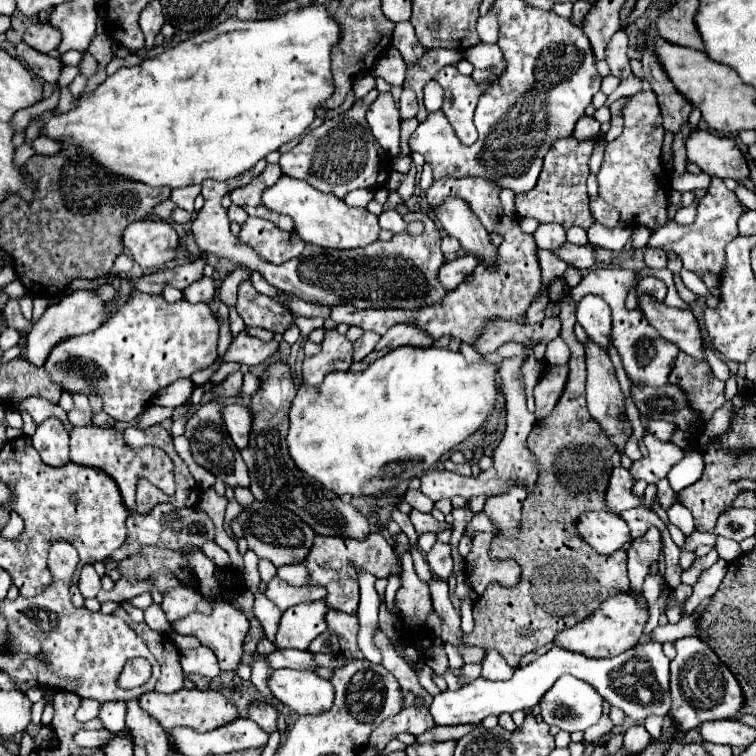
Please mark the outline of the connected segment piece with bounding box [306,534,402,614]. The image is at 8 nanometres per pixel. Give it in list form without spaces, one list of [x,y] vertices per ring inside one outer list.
[[[370,534],[366,540],[354,540],[354,538],[334,538],[334,536],[316,536],[314,548],[310,550],[310,556],[306,558],[306,568],[310,572],[310,584],[322,584],[328,590],[326,602],[334,610],[342,610],[346,614],[356,614],[358,610],[358,582],[348,574],[350,564],[356,564],[368,572],[372,572],[376,578],[390,578],[394,574],[402,574],[402,564],[398,556],[394,554],[394,548],[388,540],[384,540],[380,534]]]

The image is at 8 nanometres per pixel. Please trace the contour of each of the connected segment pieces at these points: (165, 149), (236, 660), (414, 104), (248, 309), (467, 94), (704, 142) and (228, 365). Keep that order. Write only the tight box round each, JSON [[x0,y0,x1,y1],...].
[[40,6,340,186],[172,600,248,672],[398,88,418,120],[236,280,294,334],[434,64,490,144],[686,130,748,180],[209,362,241,384]]

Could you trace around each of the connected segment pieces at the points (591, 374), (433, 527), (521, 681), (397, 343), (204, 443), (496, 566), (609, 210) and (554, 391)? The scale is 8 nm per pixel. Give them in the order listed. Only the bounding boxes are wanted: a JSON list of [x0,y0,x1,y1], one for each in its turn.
[[586,344,632,454],[410,510,452,536],[430,644,670,724],[376,324,434,350],[186,400,248,486],[466,556,520,596],[590,196,620,228],[534,366,568,418]]

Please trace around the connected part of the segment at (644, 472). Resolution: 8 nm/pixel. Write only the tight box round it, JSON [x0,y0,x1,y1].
[630,432,686,484]

